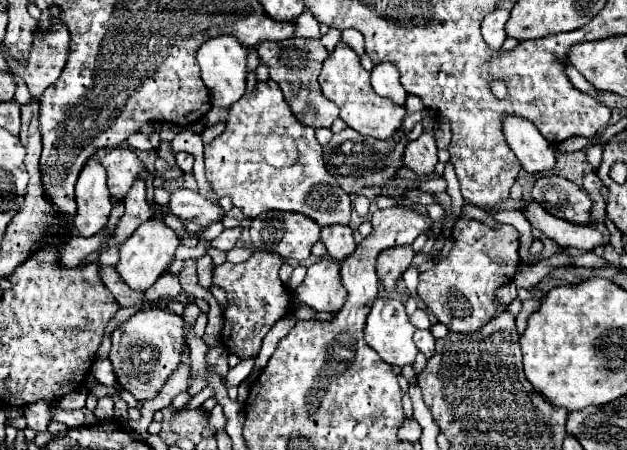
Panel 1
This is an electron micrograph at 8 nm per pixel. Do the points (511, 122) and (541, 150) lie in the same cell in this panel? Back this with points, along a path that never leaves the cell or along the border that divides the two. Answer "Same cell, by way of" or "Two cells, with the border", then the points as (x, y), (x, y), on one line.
Same cell, by way of (526, 134)

